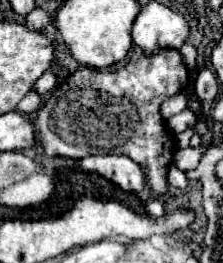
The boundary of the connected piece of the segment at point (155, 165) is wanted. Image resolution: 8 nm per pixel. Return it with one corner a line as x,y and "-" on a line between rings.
134,48
128,56
128,64
114,70
96,70
82,66
74,74
70,74
62,84
58,84
52,94
46,98
44,106
38,110
34,124
34,132
48,156
64,156
64,158
86,158
90,154
126,154
134,162
146,168
148,182
154,194
166,192
166,172
172,164
176,142
166,122
162,120
158,108
160,104
182,92
188,86
188,68
178,50
166,48
156,56
144,56
138,48

